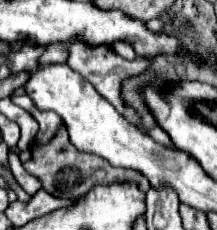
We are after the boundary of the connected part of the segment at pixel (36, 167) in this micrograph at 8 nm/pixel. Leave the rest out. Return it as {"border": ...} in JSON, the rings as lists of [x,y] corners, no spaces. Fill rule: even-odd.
{"border":[[[64,128],[48,144],[36,146],[32,150],[32,160],[28,160],[24,168],[42,182],[42,190],[64,200],[74,200],[98,184],[112,184],[124,180],[138,182],[142,192],[148,192],[150,188],[148,178],[140,176],[140,172],[130,168],[114,168],[112,164],[108,164],[108,160],[100,160],[100,156],[88,156],[88,152],[80,152],[78,148],[72,148],[72,142],[68,140],[68,132]]]}

